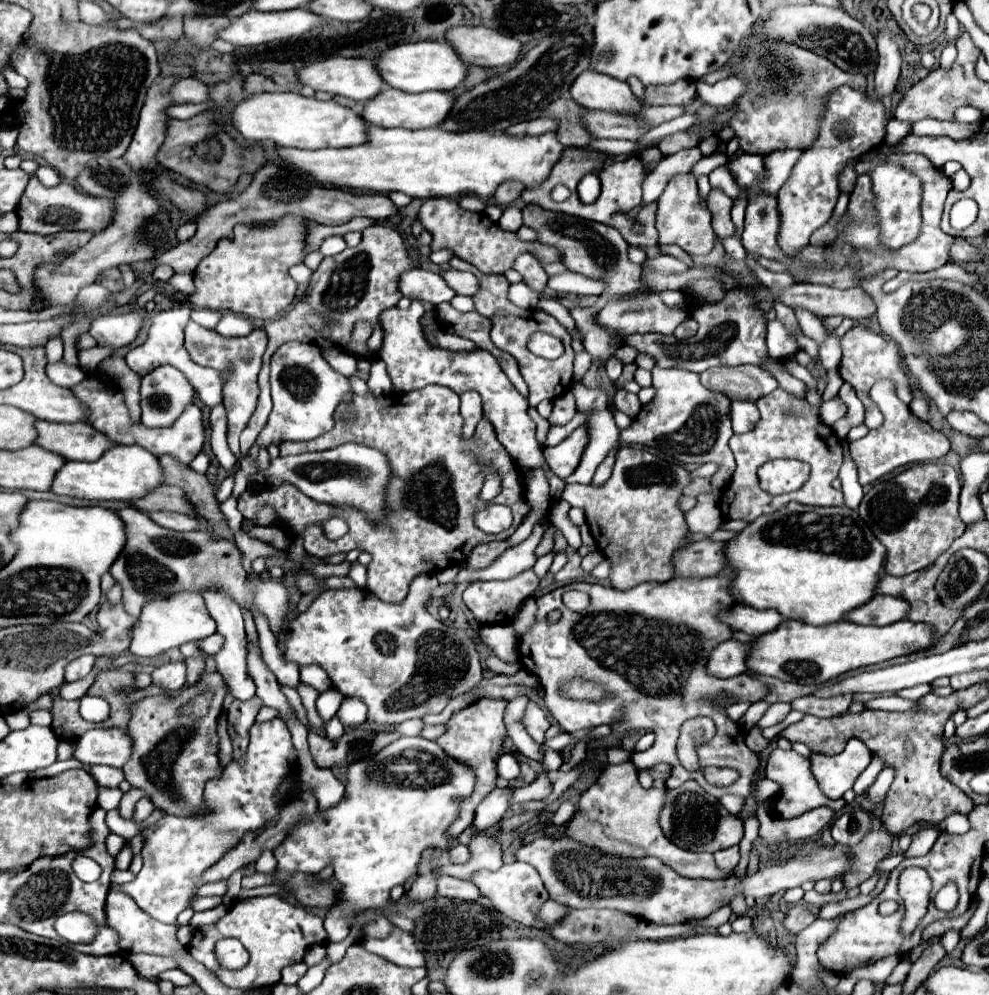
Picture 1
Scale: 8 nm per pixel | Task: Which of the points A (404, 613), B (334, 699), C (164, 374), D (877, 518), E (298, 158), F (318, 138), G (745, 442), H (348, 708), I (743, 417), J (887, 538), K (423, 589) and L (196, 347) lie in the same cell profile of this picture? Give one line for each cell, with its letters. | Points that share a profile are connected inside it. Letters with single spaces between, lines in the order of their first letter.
A K
B
C
D J
E
F
G
H
I
L

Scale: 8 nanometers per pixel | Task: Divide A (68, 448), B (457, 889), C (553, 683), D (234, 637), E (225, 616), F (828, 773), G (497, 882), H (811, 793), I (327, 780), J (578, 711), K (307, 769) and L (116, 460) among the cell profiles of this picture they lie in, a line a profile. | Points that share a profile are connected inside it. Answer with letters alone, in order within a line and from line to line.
A
B
C J
D E
F
G
H
I K
L

